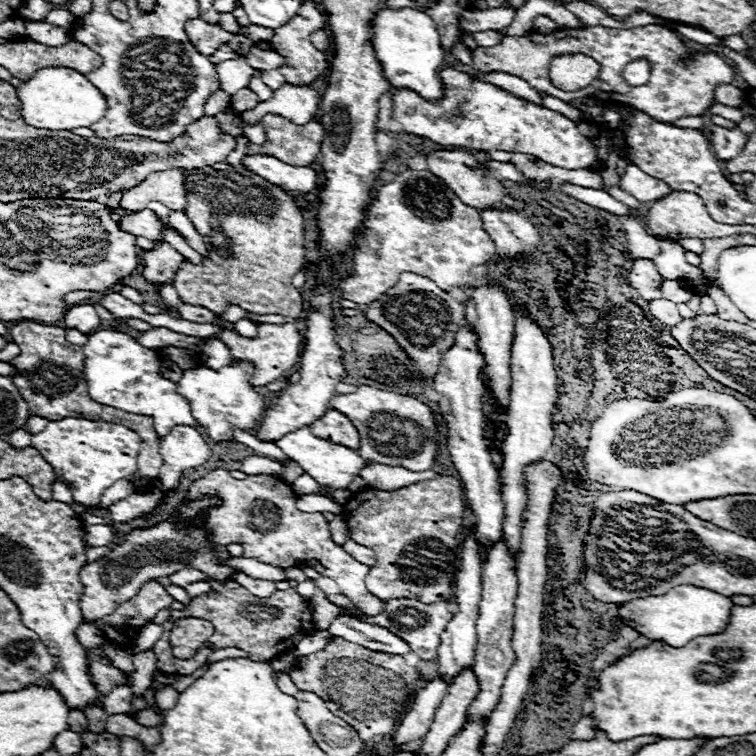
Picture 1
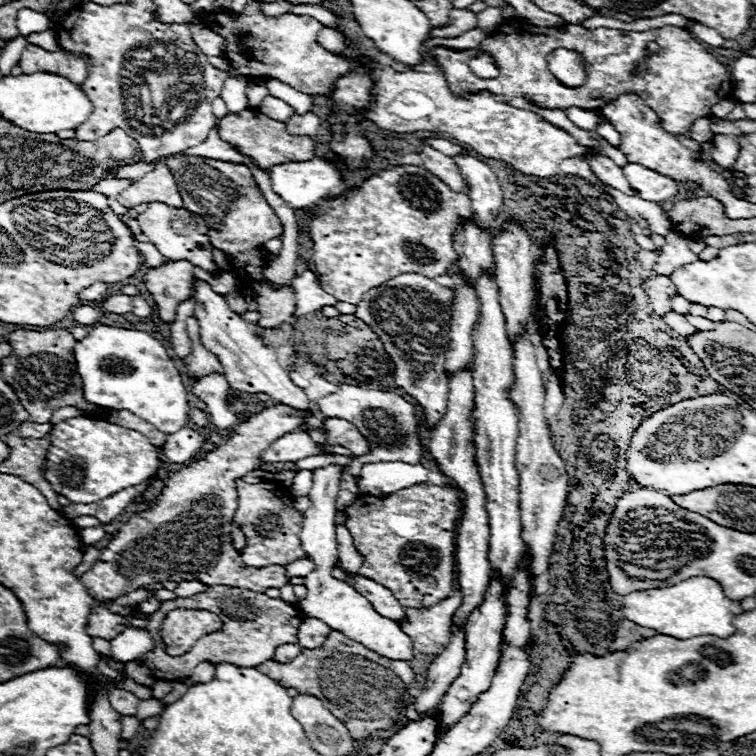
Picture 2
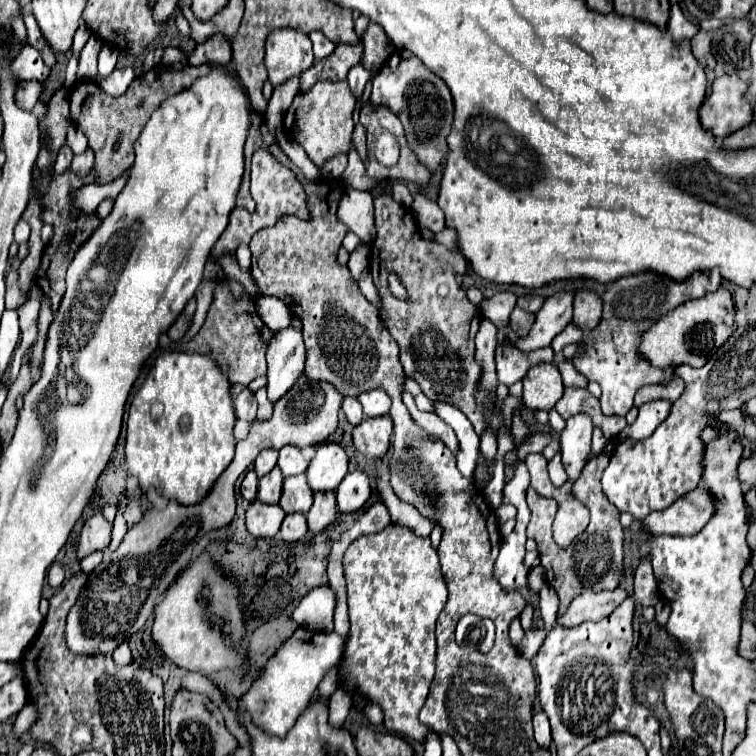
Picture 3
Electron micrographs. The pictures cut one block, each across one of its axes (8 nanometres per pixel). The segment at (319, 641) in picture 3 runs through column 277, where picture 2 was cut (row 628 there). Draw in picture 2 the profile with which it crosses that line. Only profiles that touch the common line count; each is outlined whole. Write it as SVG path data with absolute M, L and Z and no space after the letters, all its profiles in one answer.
M704 576L688 578L676 586L630 592L622 600L624 618L644 628L652 628L658 634L668 634L674 638L692 638L692 636L702 636L702 634L726 638L736 632L732 620L740 612L742 612L740 602L726 598L722 592L722 586L716 580L710 580Z

